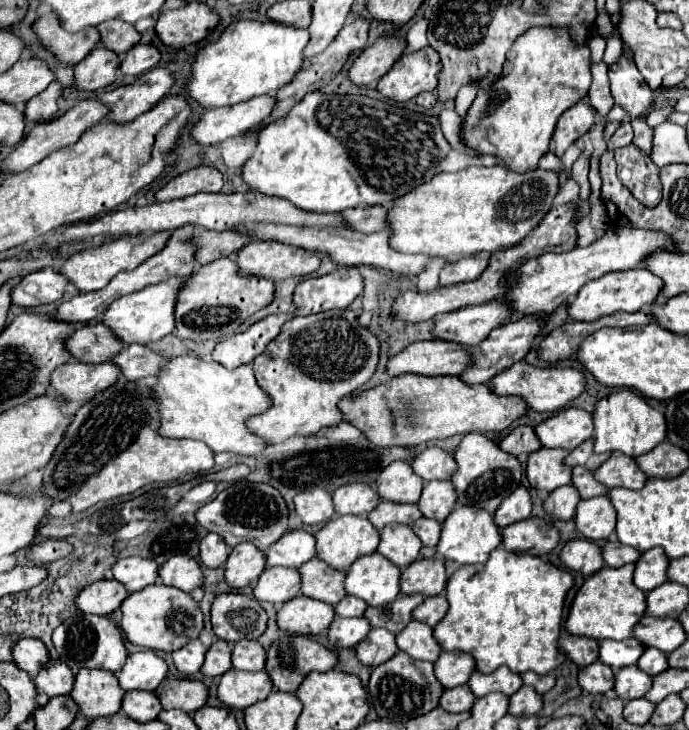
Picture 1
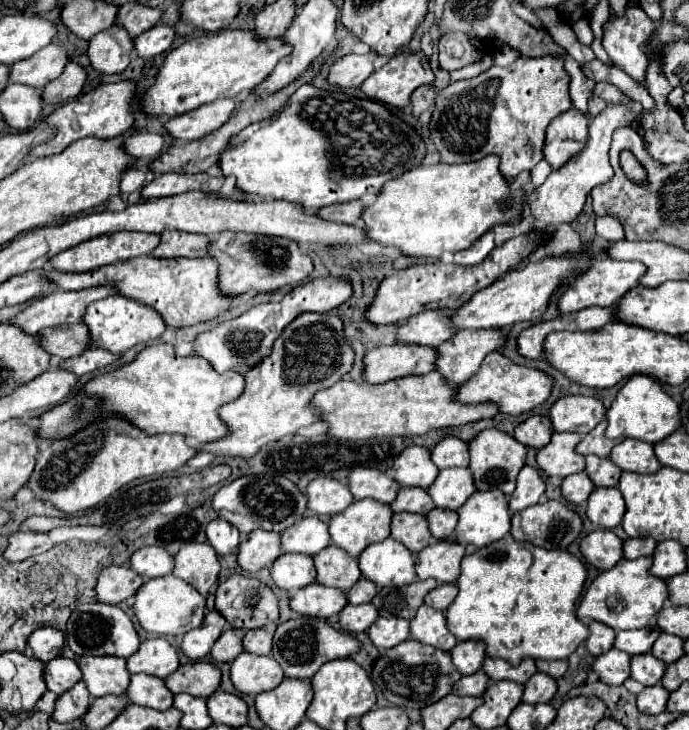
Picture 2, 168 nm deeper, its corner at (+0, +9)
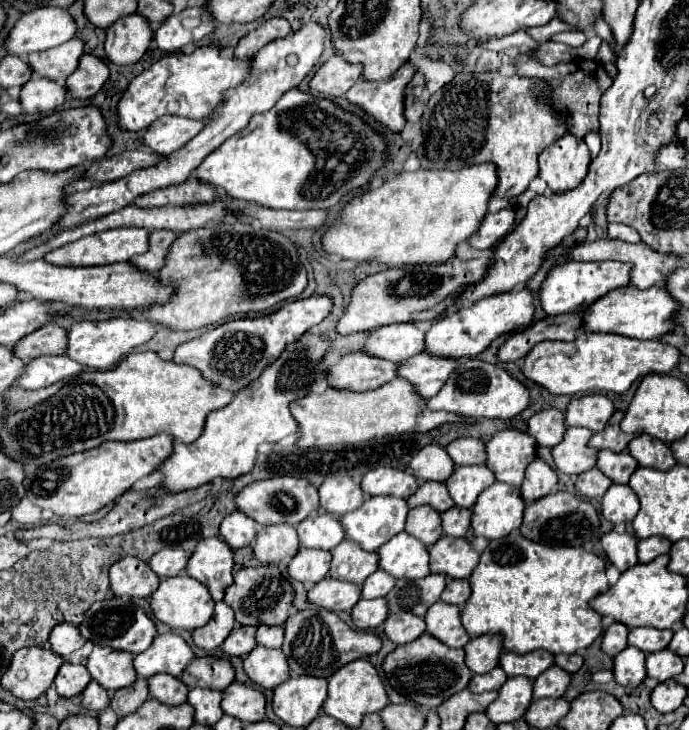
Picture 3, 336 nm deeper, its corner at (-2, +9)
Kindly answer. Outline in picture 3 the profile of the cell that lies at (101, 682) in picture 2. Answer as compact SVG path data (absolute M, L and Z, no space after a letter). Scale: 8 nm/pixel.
M99 645L93 647L87 661L87 669L91 677L109 691L123 689L137 679L131 653L115 651Z

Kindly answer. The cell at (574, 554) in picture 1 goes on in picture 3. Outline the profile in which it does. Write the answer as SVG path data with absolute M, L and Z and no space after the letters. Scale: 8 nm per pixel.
M609 531L601 537L601 545L603 545L607 557L611 559L611 563L619 571L627 571L629 567L639 563L639 559L637 559L637 539L629 533Z

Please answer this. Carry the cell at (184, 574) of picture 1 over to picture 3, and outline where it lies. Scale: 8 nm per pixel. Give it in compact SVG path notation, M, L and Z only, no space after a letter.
M219 537L199 541L189 559L187 575L209 587L215 601L221 601L225 589L233 583L233 549Z

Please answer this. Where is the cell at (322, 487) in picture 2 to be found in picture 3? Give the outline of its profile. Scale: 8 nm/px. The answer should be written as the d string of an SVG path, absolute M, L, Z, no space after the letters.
M343 475L325 479L323 485L319 487L319 495L321 495L321 507L335 517L355 511L365 501L361 485L357 485L351 477Z

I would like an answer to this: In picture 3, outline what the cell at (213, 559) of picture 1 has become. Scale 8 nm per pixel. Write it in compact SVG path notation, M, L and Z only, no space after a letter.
M233 511L221 523L221 537L229 543L231 549L239 549L251 545L251 541L257 537L257 529L259 527L251 517Z

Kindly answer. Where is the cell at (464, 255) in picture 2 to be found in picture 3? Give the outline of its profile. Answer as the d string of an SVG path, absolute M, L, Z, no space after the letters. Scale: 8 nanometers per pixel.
M501 209L497 213L487 213L487 217L483 217L483 225L473 233L469 243L475 249L491 249L513 229L513 225L515 225L513 209Z

